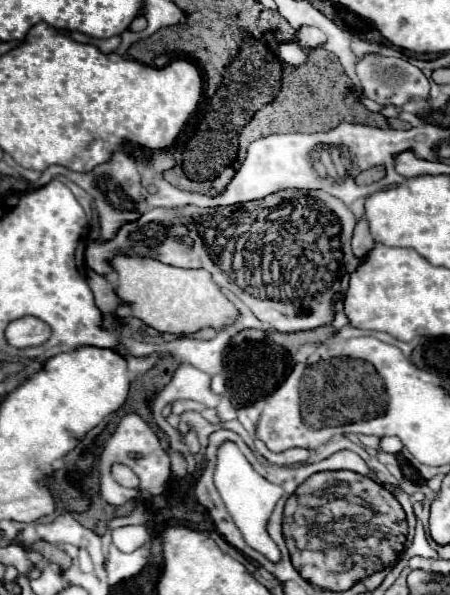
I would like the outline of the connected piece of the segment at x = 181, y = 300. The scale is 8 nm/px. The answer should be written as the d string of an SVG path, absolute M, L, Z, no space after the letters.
M113 256L109 264L117 274L115 294L119 300L129 306L131 316L143 320L157 332L191 334L205 326L223 328L237 316L235 306L221 294L219 286L205 270L175 268L139 256Z

